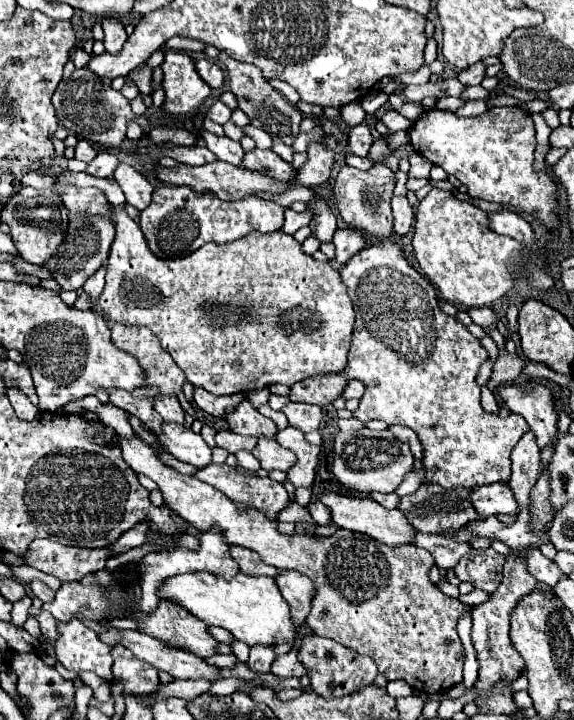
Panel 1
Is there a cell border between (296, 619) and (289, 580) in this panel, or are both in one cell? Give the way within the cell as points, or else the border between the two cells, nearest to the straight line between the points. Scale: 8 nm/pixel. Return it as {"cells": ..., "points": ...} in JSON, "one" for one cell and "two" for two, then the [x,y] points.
{"cells":"one","points":[[305,604]]}

